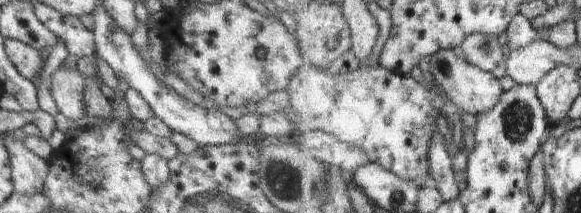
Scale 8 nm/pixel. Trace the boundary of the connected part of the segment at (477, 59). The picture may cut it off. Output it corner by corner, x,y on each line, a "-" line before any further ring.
476,34
470,36
456,53
468,62
494,74
502,80
507,77
508,47
500,44
496,34

